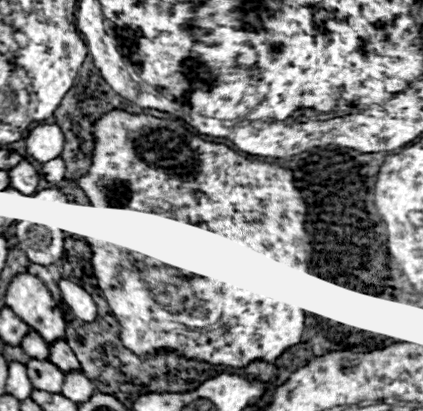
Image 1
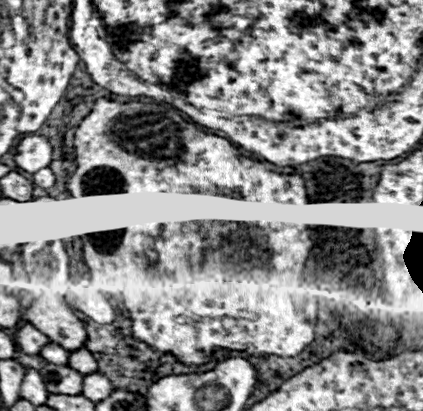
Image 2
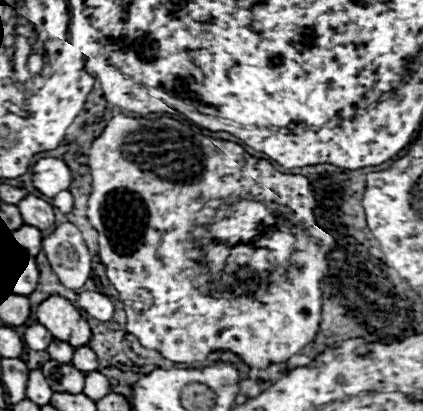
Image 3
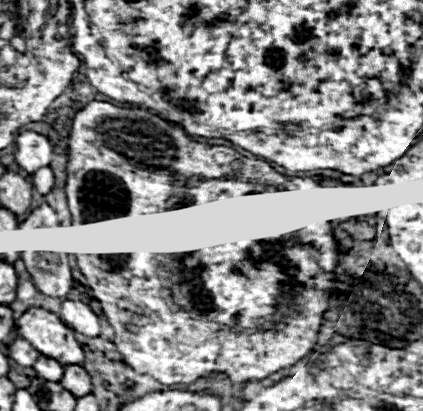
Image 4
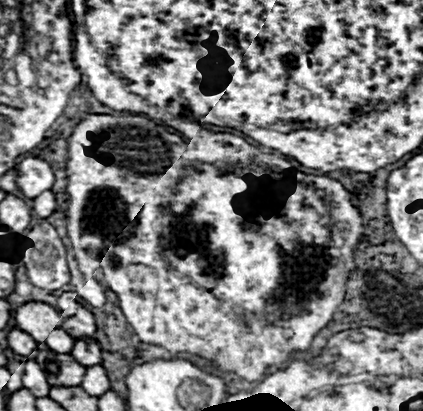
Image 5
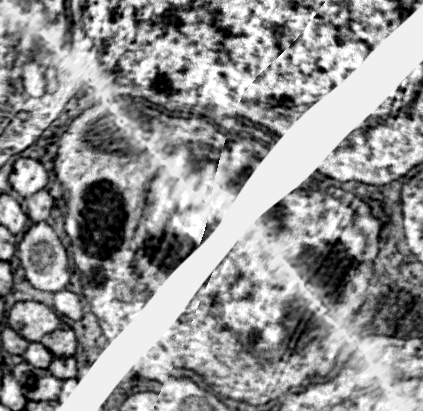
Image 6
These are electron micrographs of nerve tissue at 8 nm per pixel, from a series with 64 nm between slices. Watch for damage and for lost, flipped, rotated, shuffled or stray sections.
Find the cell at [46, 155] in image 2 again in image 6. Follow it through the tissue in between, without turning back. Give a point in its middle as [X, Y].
[29, 176]

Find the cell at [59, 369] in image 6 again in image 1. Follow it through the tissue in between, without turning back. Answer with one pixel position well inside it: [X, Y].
[62, 356]

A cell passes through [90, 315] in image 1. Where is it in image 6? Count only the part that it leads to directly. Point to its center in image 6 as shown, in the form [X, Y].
[66, 303]

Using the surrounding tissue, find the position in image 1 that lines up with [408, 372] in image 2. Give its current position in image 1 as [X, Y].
[401, 362]

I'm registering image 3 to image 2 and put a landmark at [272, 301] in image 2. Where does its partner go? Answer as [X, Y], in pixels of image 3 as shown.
[267, 295]

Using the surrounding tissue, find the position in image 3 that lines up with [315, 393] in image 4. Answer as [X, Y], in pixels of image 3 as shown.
[315, 399]

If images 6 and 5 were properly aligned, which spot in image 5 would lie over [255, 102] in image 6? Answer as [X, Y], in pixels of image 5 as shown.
[276, 126]

